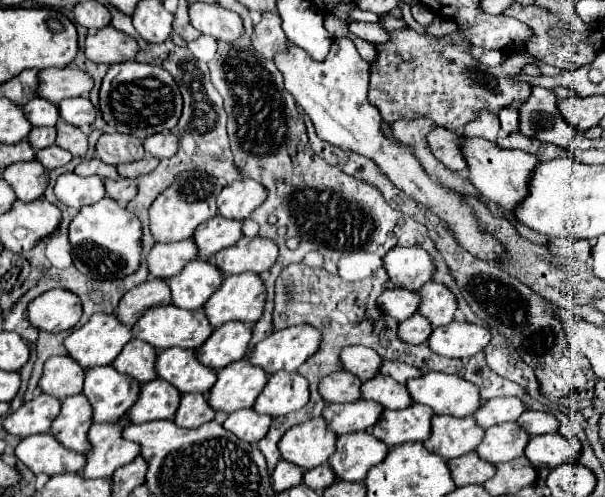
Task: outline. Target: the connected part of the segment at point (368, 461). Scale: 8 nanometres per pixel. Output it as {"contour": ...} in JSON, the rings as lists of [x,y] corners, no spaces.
{"contour":[[[367,431],[341,435],[337,439],[337,453],[329,459],[333,471],[345,481],[363,481],[369,469],[381,463],[389,453],[383,441],[377,441]]]}

